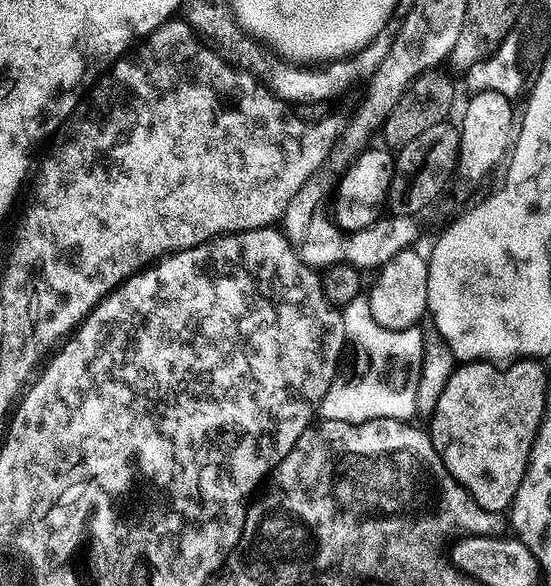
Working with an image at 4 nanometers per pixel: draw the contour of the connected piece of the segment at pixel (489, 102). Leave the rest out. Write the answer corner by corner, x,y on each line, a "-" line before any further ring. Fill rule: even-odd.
476,91
467,99
463,120
458,124
459,152
453,174
456,180
479,183
499,162
502,164
508,158
517,131
517,111
511,107
512,100
497,92

